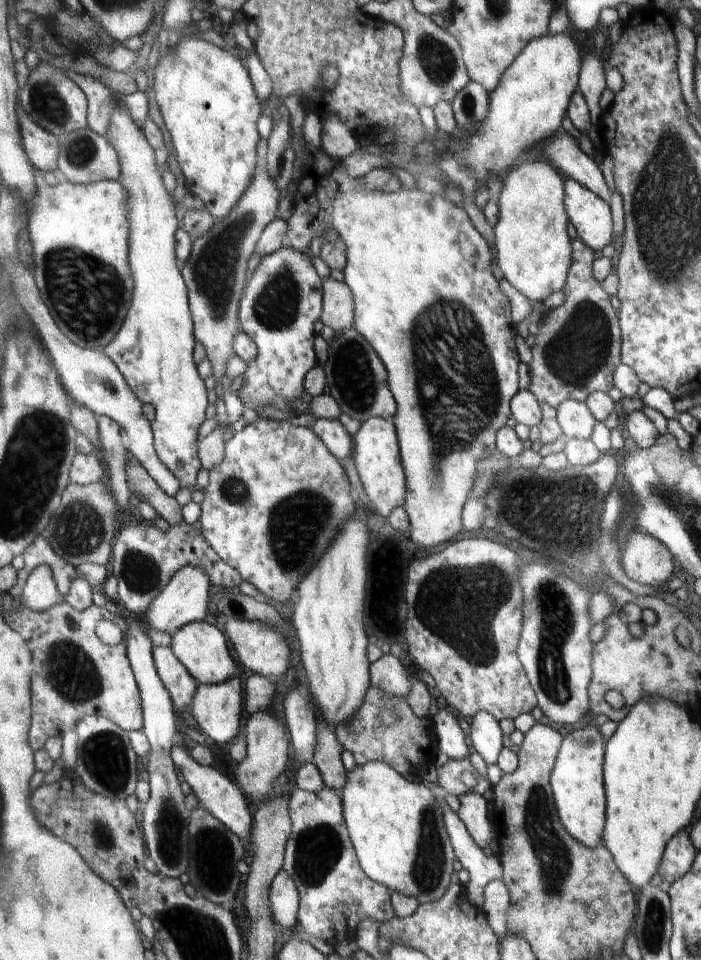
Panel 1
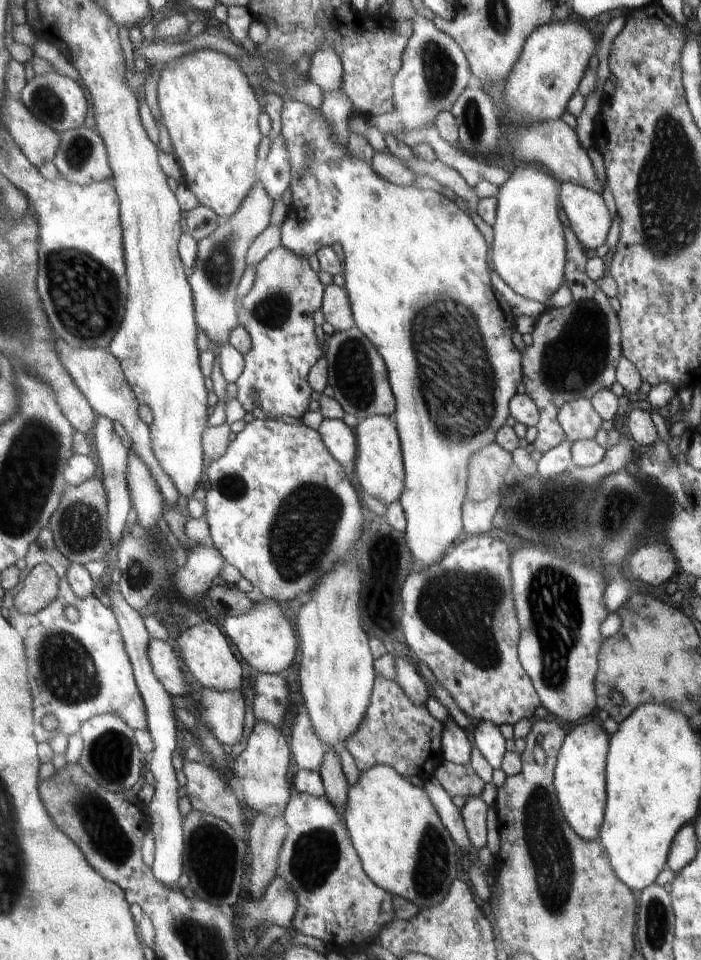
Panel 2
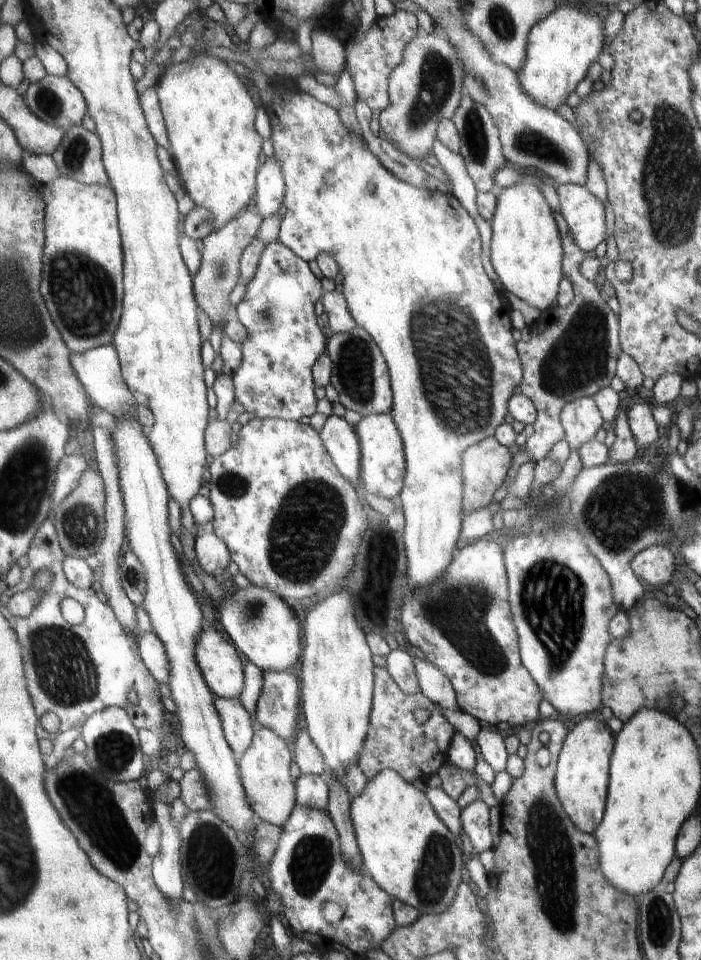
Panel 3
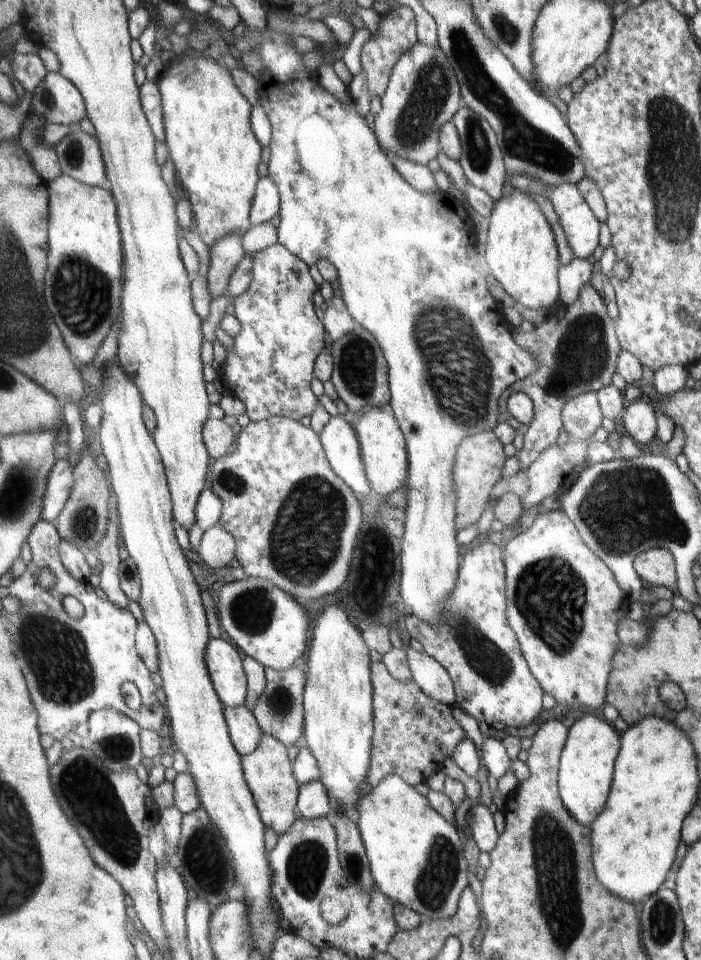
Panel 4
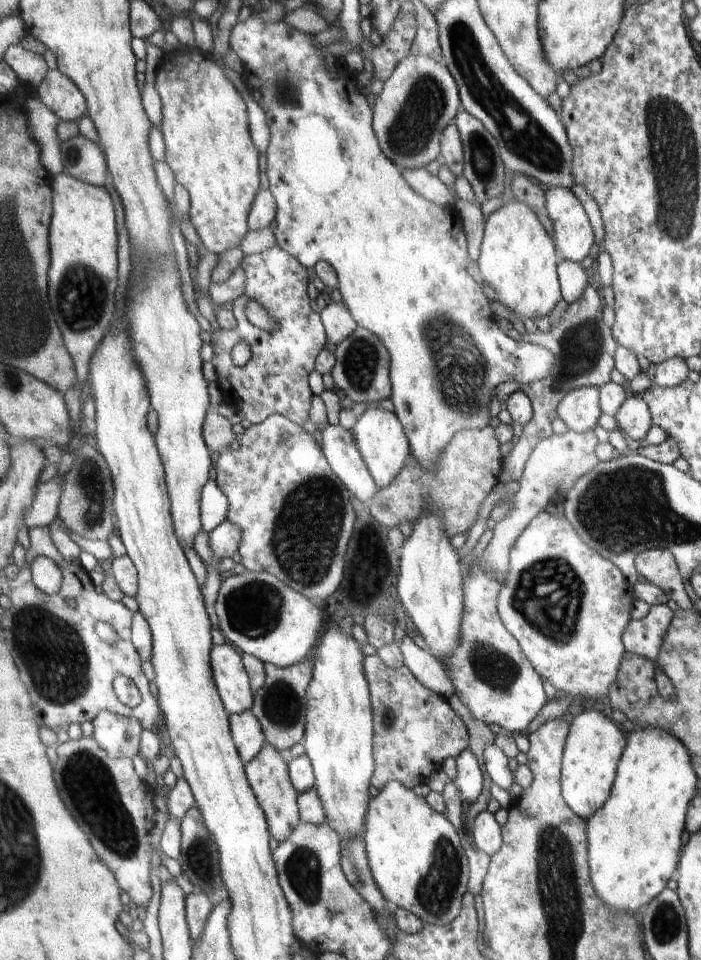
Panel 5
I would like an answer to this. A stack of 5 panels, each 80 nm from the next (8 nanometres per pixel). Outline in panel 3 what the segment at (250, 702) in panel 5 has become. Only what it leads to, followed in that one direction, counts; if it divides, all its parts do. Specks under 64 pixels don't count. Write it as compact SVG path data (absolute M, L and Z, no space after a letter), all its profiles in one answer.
M214 627L200 632L200 638L196 640L196 664L200 666L200 672L215 697L240 698L244 690L242 660L235 646L232 646Z

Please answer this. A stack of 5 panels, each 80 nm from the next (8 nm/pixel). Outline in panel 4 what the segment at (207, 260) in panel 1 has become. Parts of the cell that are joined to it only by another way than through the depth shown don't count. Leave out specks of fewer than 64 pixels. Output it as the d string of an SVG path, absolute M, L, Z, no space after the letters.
M232 234L226 239L219 240L214 248L209 248L210 266L206 274L208 282L208 294L210 298L216 299L224 296L230 287L230 274L242 262L244 256L243 236Z

